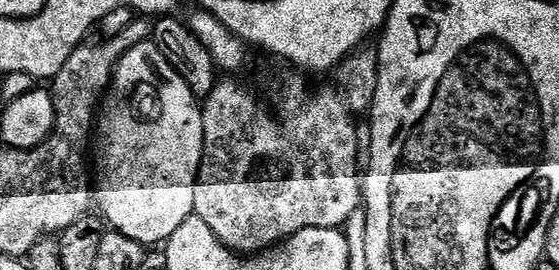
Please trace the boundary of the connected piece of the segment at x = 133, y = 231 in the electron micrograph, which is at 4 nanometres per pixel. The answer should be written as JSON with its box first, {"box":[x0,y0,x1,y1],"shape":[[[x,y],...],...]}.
{"box":[93,42,205,246],"shape":[[[144,42],[133,46],[119,59],[111,78],[111,86],[105,93],[105,99],[101,104],[101,111],[97,116],[97,135],[93,140],[93,200],[101,213],[102,219],[114,231],[125,234],[125,238],[133,238],[139,244],[152,246],[162,245],[170,240],[172,234],[181,226],[181,222],[188,220],[195,210],[195,184],[199,181],[199,166],[204,163],[205,153],[203,151],[203,110],[200,101],[189,90],[185,78],[177,74],[177,70],[165,58],[165,54],[154,44]]]}

